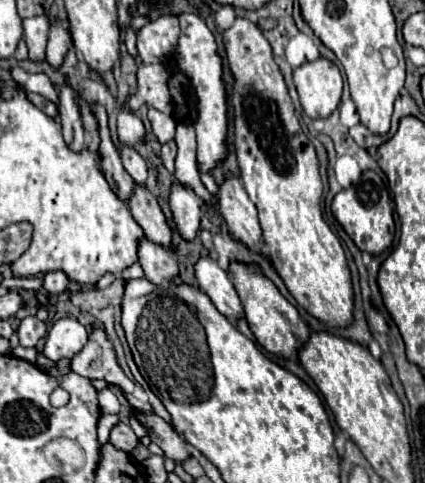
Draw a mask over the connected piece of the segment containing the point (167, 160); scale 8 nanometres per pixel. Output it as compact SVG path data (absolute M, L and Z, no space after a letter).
M171 140L171 142L167 142L167 144L161 146L161 160L163 160L163 164L165 164L165 168L169 172L175 172L175 156L177 156L177 144L175 144L175 140Z

